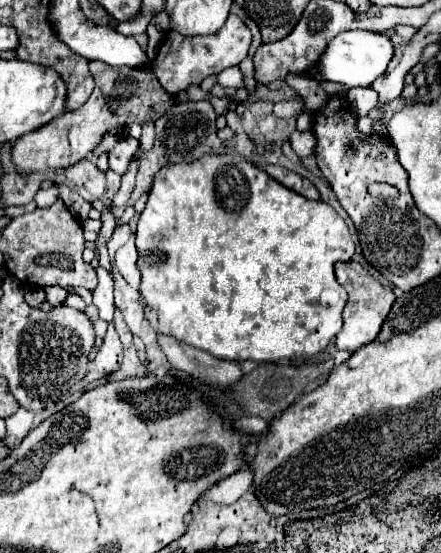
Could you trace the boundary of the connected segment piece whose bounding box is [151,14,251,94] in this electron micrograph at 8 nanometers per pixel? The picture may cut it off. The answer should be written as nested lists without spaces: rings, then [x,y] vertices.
[[[229,14],[219,34],[211,34],[203,38],[187,38],[175,32],[167,32],[157,58],[151,62],[151,68],[155,70],[159,82],[163,82],[165,90],[177,94],[185,90],[189,84],[201,84],[203,78],[211,74],[219,74],[229,66],[237,66],[247,56],[249,44],[251,44],[249,28],[241,22],[241,18]]]

